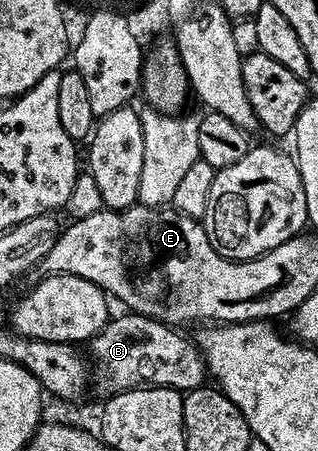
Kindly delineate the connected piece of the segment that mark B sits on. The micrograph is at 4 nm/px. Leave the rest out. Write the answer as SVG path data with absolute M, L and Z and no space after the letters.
M121 312L118 318L110 317L105 327L87 343L92 385L97 385L105 400L138 386L170 386L172 390L188 392L206 385L205 357L192 337L184 338L181 334L184 333L180 329L142 314Z

